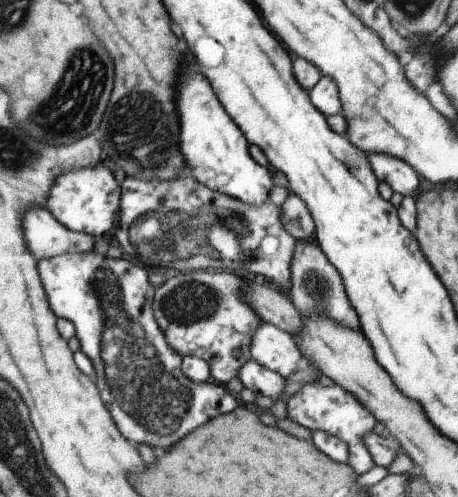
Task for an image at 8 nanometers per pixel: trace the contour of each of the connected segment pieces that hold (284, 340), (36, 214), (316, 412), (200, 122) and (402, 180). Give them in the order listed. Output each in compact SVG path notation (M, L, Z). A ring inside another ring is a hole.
M265 321L259 322L253 332L249 352L251 359L259 366L283 378L297 370L297 361L302 356L292 335Z
M29 206L27 210L33 210L33 214L25 218L25 234L29 234L29 246L33 246L33 254L37 254L37 260L55 258L63 253L81 254L93 251L98 238L67 230L43 207Z
M316 382L305 384L299 392L286 400L286 410L286 417L291 422L311 431L322 430L327 434L337 436L341 442L345 442L348 446L346 463L356 471L357 475L367 473L375 464L369 451L365 448L365 444L363 444L363 438L365 434L372 432L376 417L367 408L361 406L361 403L357 402L357 398L353 394L349 394L344 387L336 384L322 386Z
M185 66L185 74L181 76L181 86L177 86L177 102L181 102L181 122L185 122L185 126L181 126L180 136L180 153L185 162L185 175L196 179L198 183L209 188L209 190L228 195L229 198L235 198L249 206L259 206L267 201L269 190L273 186L272 178L267 172L267 168L259 166L247 150L247 142L243 138L243 134L239 132L239 128L233 124L233 120L225 114L225 110L221 108L221 104L217 102L215 94L211 92L209 84L203 80L201 74L193 74L189 70L189 66Z
M369 154L369 162L373 162L373 174L377 180L387 182L391 190L399 192L401 196L411 196L419 188L417 174L401 160L385 154Z

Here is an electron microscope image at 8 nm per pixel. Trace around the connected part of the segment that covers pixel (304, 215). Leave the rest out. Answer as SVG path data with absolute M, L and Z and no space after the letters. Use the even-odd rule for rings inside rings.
M288 194L279 207L281 226L284 226L284 229L292 234L293 238L307 240L313 234L311 214L307 206L295 194Z

